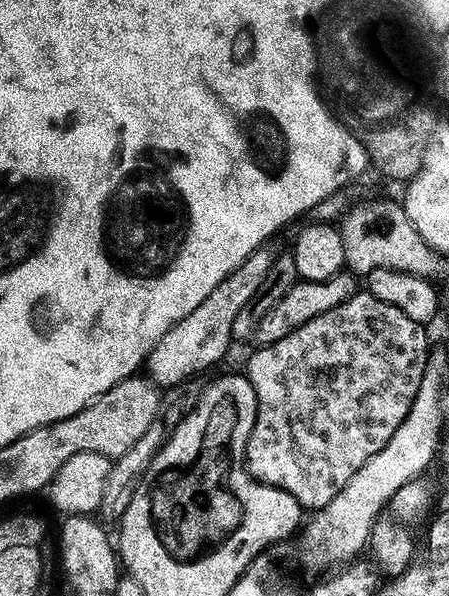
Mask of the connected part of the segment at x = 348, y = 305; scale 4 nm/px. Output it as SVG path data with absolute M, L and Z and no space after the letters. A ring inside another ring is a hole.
M360 288L346 300L342 300L338 308L330 308L330 312L322 312L322 316L314 316L314 320L302 324L302 328L294 328L290 336L282 336L282 340L274 340L274 344L256 348L256 351L248 358L248 370L246 369L246 376L254 388L256 397L254 428L250 432L244 449L244 461L248 473L257 482L264 482L267 486L277 486L278 489L294 496L294 500L298 500L298 504L305 511L315 512L326 504L330 504L330 500L334 500L334 496L338 496L338 492L346 488L350 476L353 476L354 472L358 471L358 468L362 467L370 456L374 456L390 440L394 432L398 431L398 426L410 412L430 351L428 334L424 330L427 329L421 323L410 320L410 316L405 316L400 309L386 304L383 300L378 300L378 296L374 296L366 288Z

